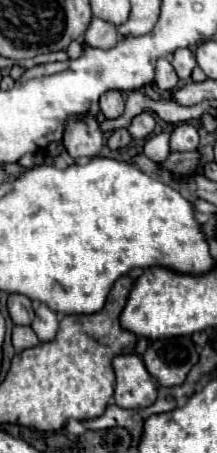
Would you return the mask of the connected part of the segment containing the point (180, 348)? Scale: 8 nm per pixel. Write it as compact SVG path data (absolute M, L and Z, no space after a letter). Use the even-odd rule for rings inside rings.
M172 337L152 341L142 361L156 383L174 387L184 383L188 371L198 363L198 353L190 337Z

